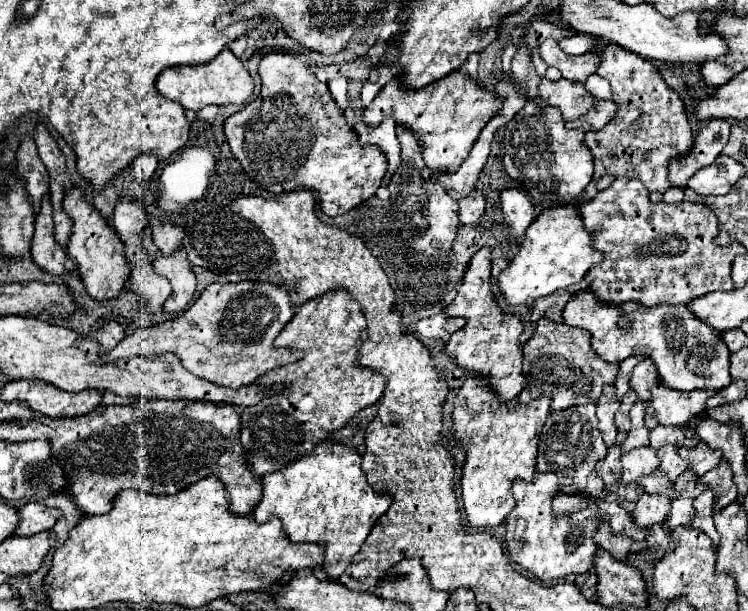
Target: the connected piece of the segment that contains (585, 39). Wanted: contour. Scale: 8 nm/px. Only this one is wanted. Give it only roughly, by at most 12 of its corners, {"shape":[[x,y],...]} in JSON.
{"shape":[[578,34],[558,44],[568,54],[582,54],[598,44],[598,36]]}

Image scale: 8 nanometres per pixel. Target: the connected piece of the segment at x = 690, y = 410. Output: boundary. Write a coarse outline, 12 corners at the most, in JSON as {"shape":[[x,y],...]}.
{"shape":[[652,388],[658,424],[686,424],[716,392]]}

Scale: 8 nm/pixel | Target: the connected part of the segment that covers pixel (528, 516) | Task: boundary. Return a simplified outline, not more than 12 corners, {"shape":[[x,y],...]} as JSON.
{"shape":[[570,478],[512,484],[508,552],[542,582],[588,572],[598,506],[556,516]]}

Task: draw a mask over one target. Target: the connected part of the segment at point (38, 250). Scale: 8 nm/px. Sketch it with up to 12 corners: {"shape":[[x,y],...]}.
{"shape":[[48,194],[36,214],[32,256],[50,272],[76,268],[54,238]]}

